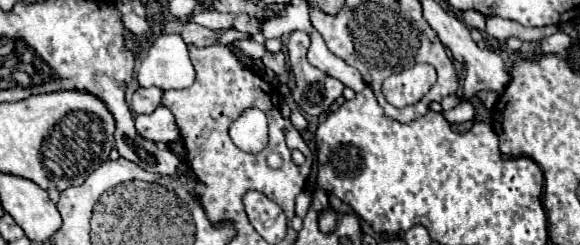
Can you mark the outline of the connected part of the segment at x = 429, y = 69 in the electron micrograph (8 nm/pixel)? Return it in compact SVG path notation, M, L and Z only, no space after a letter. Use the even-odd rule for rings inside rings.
M418 63L396 75L390 75L382 85L382 93L386 101L396 107L416 105L430 91L434 83L436 83L436 69L428 63Z

